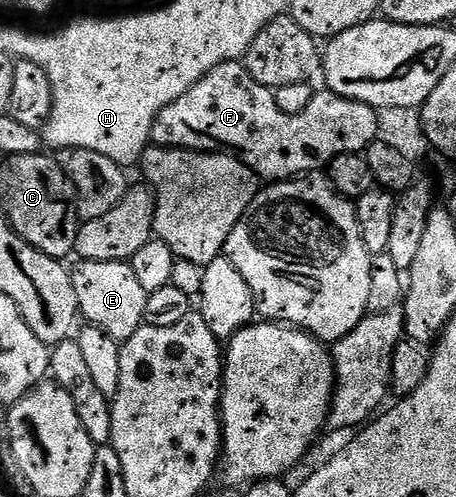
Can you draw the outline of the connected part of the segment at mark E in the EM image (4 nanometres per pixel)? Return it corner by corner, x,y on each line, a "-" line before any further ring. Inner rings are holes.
130,261
125,262
85,262
71,270
73,288
77,292
79,313
84,323
101,328
120,344
127,342
144,325
147,293
141,288
137,275
133,273

